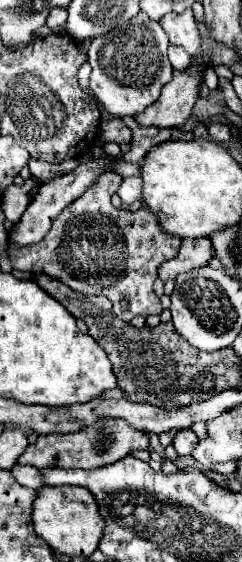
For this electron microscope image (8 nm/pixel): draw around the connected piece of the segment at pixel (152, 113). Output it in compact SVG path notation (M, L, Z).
M204 50L202 56L198 56L196 64L190 64L186 70L172 70L172 80L164 84L158 102L136 114L138 122L162 128L184 124L198 100L200 86L204 82L204 70L208 66L212 66L212 58L210 50Z

